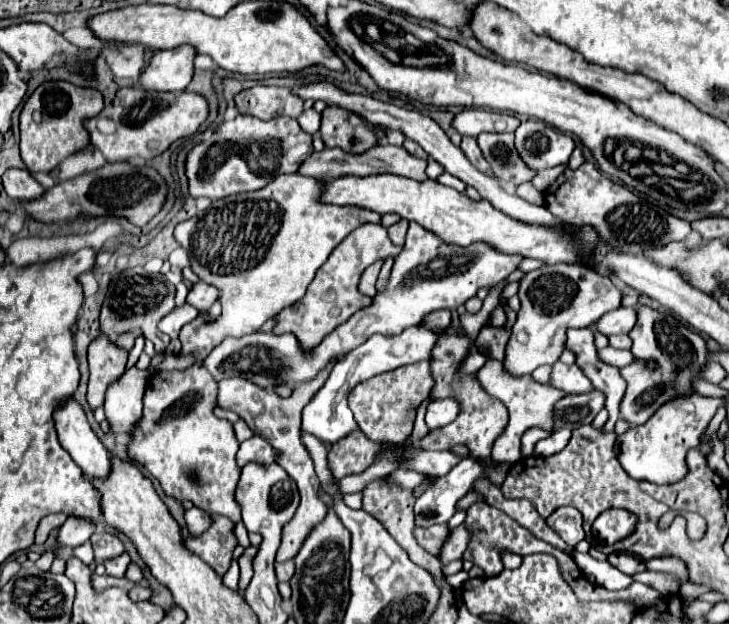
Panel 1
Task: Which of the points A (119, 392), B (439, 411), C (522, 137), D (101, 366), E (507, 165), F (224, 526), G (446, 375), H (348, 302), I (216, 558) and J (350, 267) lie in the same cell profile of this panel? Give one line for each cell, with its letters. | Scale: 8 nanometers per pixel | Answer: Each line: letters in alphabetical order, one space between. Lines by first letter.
A
B
C
D
E
F I
G
H J

